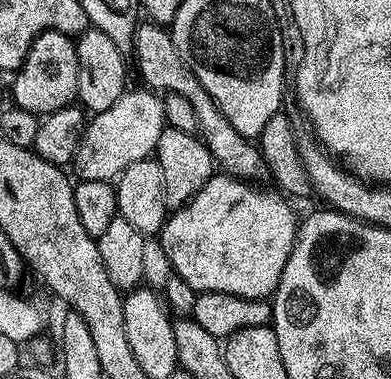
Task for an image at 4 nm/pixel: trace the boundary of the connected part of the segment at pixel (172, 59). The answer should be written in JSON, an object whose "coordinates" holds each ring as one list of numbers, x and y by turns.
{"coordinates":[[153,22,139,23,134,35,134,46,132,49,132,64,138,67,138,72,142,75,142,80,147,89,165,90,184,94,188,102,192,102,192,110,196,110,196,122,198,123,197,135,206,143,206,149,212,154,215,165,225,175,236,176,247,182,257,181,258,175,266,172,266,164,262,161,262,153,257,145,251,140,244,138,240,130,236,130,224,114,214,99,208,92,200,86,197,78,190,73,186,63,180,58,176,46,172,42,169,31,161,24]]}

